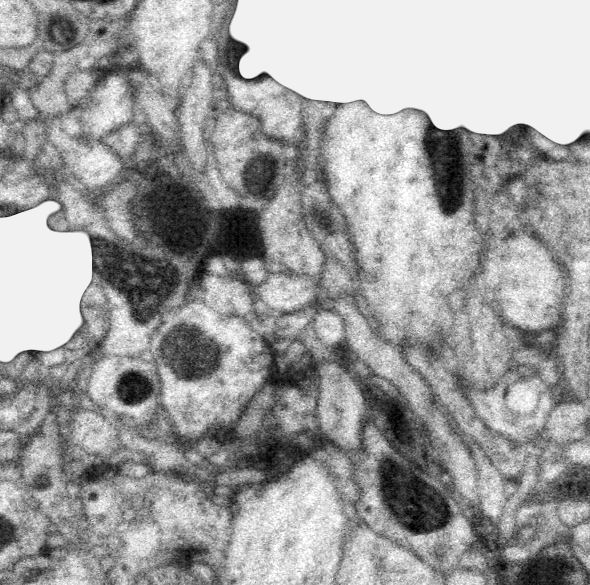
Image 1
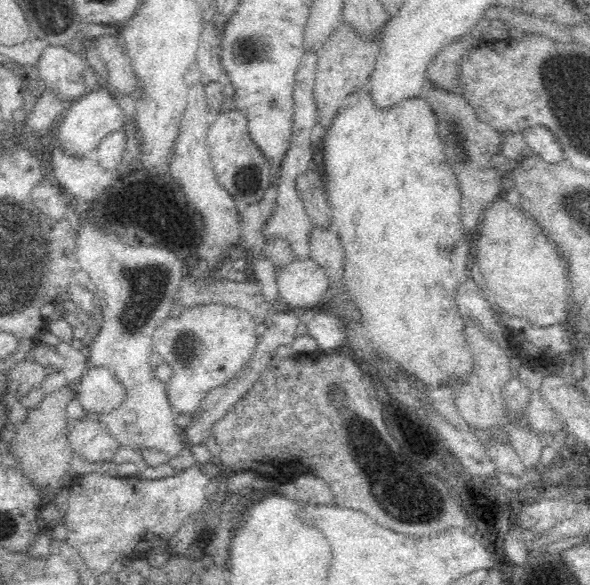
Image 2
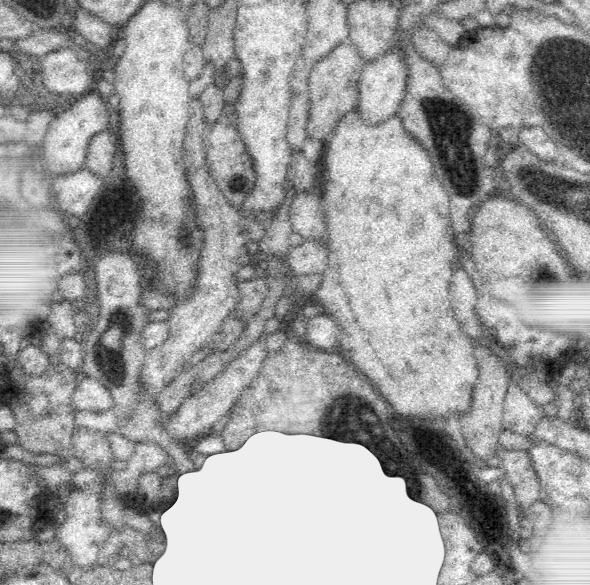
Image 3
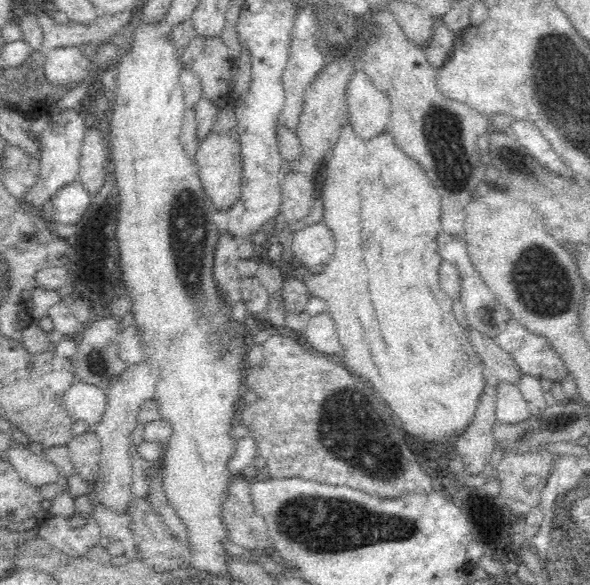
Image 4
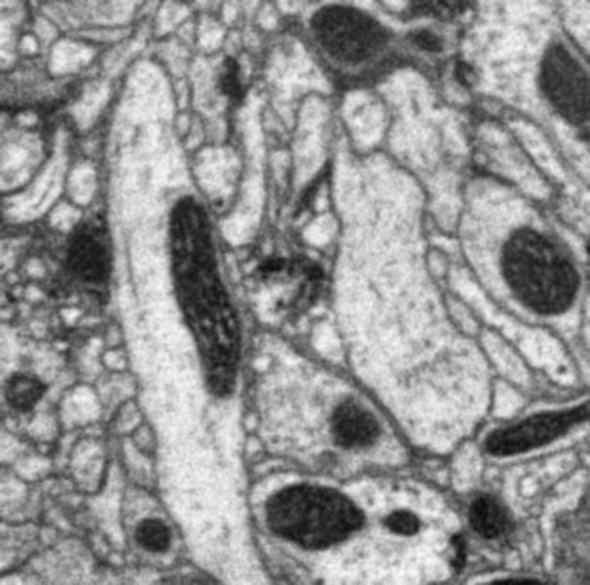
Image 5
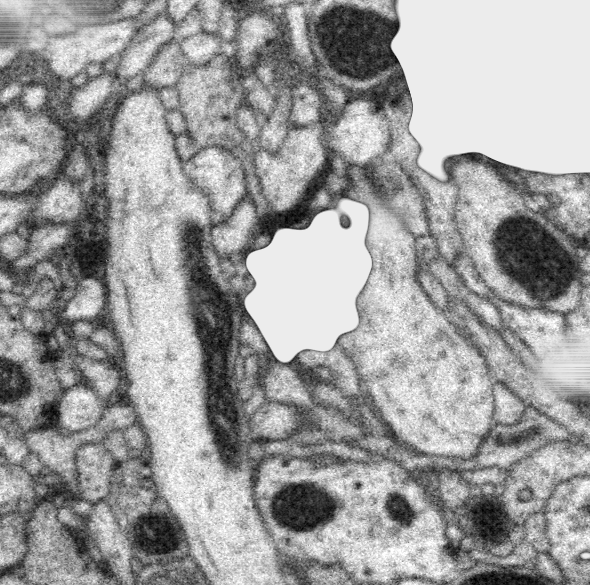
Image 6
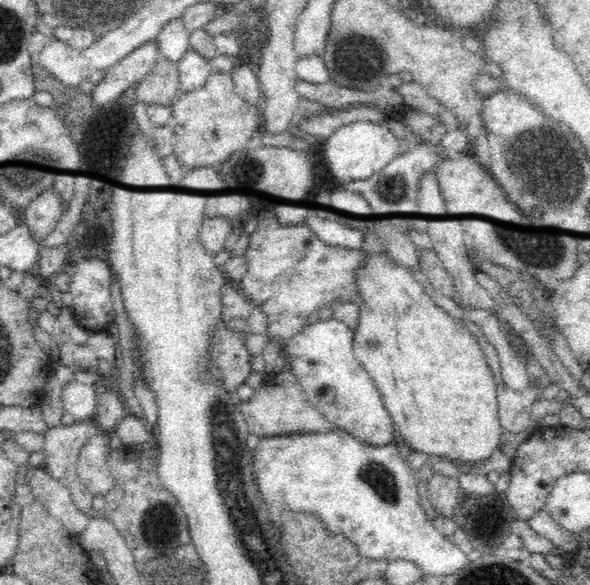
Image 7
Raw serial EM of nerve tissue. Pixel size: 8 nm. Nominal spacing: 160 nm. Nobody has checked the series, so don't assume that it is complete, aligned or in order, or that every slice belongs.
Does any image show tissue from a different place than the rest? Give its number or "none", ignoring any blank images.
none

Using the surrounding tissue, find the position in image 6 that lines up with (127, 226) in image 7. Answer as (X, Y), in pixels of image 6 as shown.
(126, 237)

